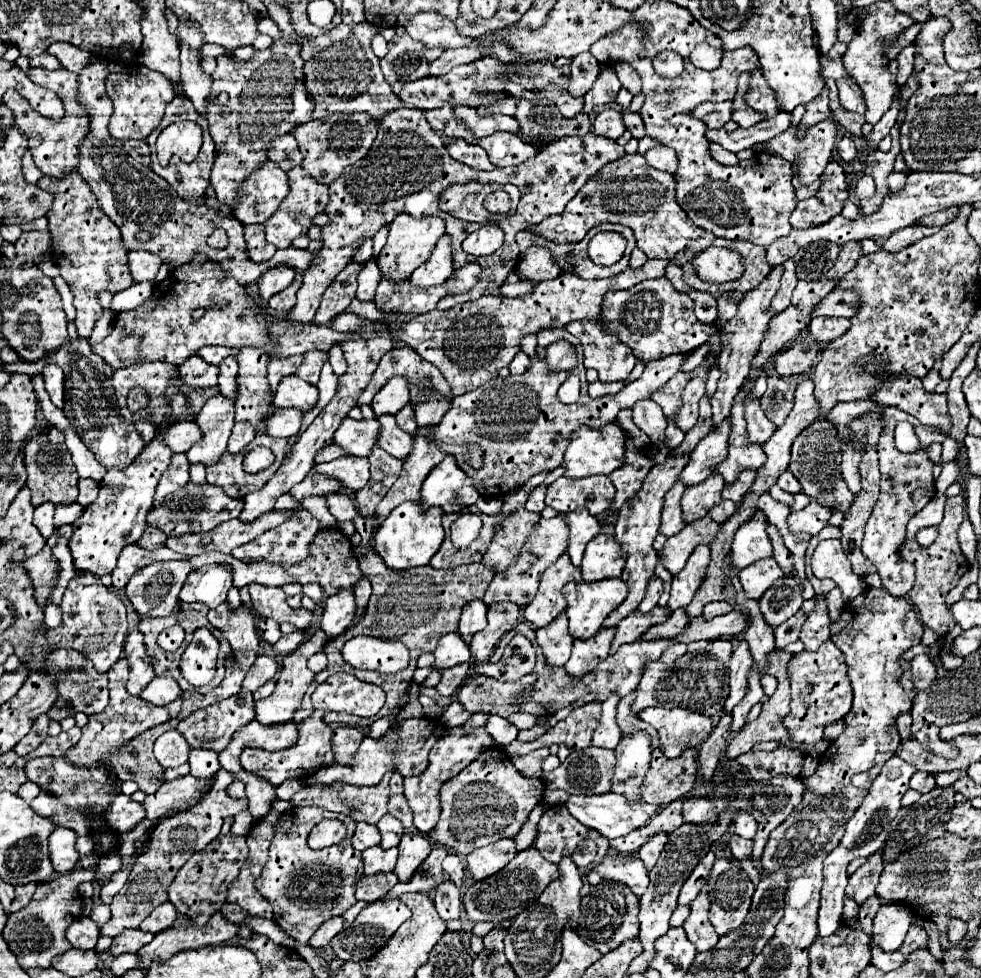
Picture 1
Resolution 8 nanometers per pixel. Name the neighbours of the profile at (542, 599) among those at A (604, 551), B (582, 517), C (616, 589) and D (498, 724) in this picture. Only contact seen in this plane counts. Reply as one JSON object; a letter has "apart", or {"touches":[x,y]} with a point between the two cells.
{"A":{"touches":[581,573]},"B":{"touches":[571,560]},"C":{"touches":[563,594]},"D":"apart"}

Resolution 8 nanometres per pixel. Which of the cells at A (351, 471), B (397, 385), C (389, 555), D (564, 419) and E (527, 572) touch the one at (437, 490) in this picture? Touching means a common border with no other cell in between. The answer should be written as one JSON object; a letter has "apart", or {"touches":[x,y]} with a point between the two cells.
{"A":"apart","B":"apart","C":{"touches":[431,505]},"D":{"touches":[465,472]},"E":"apart"}

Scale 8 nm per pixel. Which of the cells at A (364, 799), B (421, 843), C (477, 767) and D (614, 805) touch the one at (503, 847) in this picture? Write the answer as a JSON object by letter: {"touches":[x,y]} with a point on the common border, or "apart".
{"A":"apart","B":"apart","C":{"touches":[487,844]},"D":"apart"}

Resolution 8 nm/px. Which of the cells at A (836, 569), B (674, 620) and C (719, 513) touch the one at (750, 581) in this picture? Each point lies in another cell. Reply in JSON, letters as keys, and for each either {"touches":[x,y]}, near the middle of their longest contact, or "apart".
{"A":"apart","B":"apart","C":"apart"}

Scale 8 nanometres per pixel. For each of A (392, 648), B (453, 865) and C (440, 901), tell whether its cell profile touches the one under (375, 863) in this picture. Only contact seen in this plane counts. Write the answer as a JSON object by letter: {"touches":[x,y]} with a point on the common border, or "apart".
{"A":"apart","B":"apart","C":"apart"}

